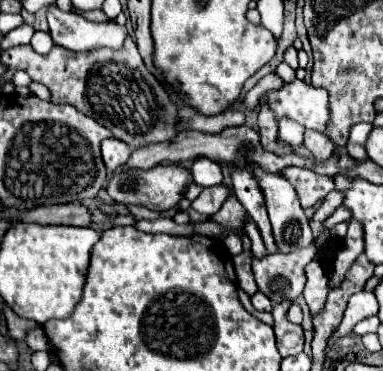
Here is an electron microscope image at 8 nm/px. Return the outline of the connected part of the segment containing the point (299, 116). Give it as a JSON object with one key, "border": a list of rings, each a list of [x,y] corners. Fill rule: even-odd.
{"border":[[[293,80],[289,84],[285,84],[281,90],[267,92],[261,98],[261,104],[267,104],[267,102],[269,102],[269,108],[275,112],[277,120],[287,116],[287,118],[299,122],[301,126],[317,130],[317,132],[325,132],[325,128],[327,128],[327,120],[329,120],[329,94],[323,88],[313,88],[307,82],[303,82],[303,80]]]}

